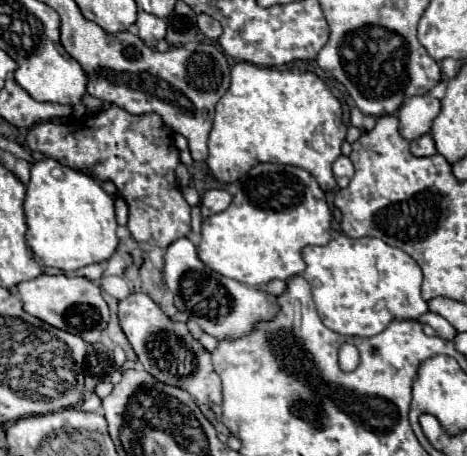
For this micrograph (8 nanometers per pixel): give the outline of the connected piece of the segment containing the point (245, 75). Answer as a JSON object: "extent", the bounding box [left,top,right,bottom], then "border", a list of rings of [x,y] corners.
{"extent":[207,63,347,191],"border":[[[235,63],[231,67],[231,85],[215,107],[215,121],[207,141],[207,167],[219,181],[233,183],[261,161],[291,165],[309,171],[323,191],[333,191],[337,189],[337,183],[333,179],[331,165],[341,155],[341,143],[345,141],[347,131],[341,115],[341,103],[327,89],[325,81],[313,73],[291,73],[251,63]]]}

